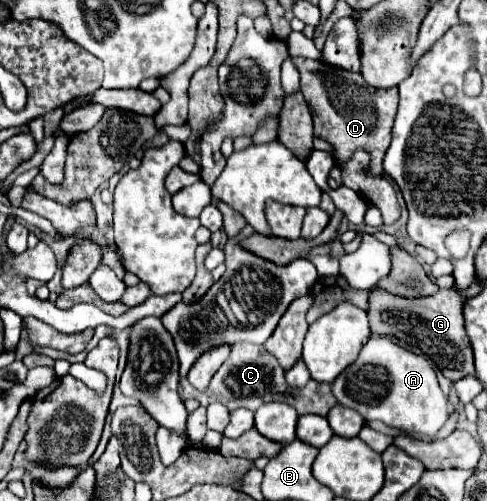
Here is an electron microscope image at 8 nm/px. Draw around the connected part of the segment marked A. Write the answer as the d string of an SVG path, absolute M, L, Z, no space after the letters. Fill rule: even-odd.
M372 335L358 359L338 375L332 393L340 405L358 411L366 421L384 421L410 435L434 437L448 421L448 399L442 393L432 361L390 341Z

